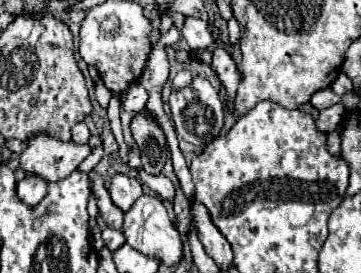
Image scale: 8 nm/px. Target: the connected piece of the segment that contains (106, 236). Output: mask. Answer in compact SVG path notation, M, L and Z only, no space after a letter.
M105 228L105 230L103 230L103 242L105 242L105 246L107 246L111 252L115 252L115 250L119 250L119 248L125 244L125 236L123 236L121 230Z

